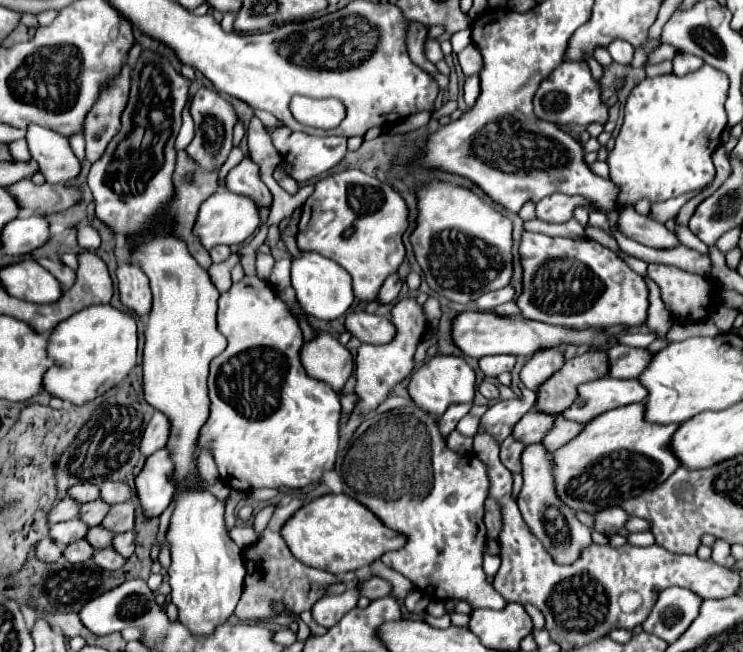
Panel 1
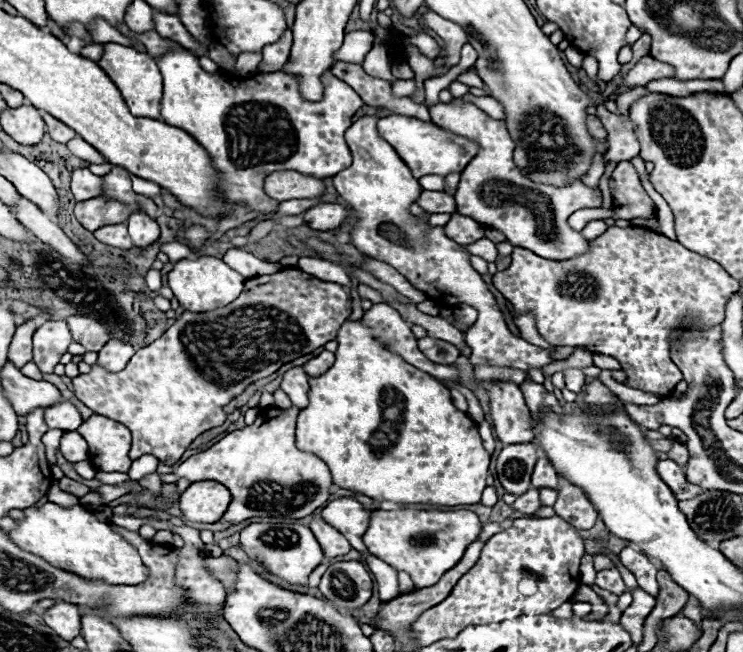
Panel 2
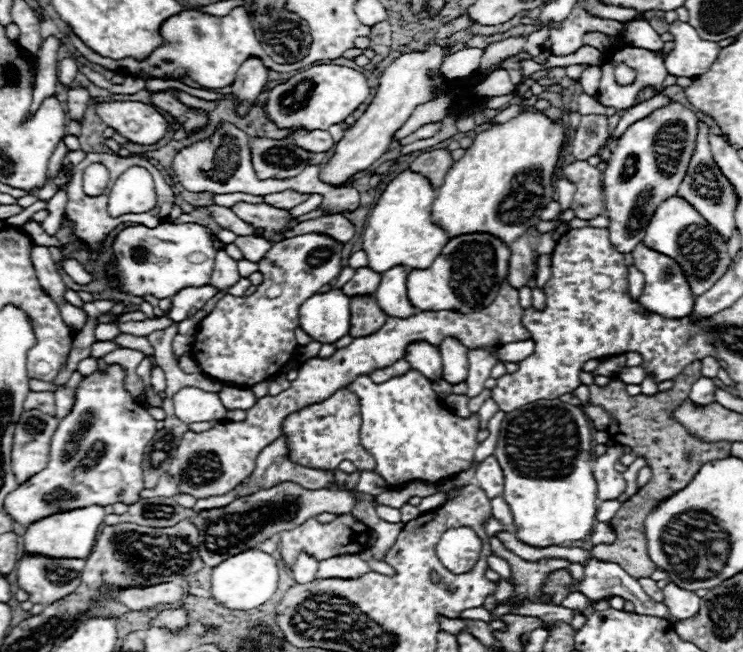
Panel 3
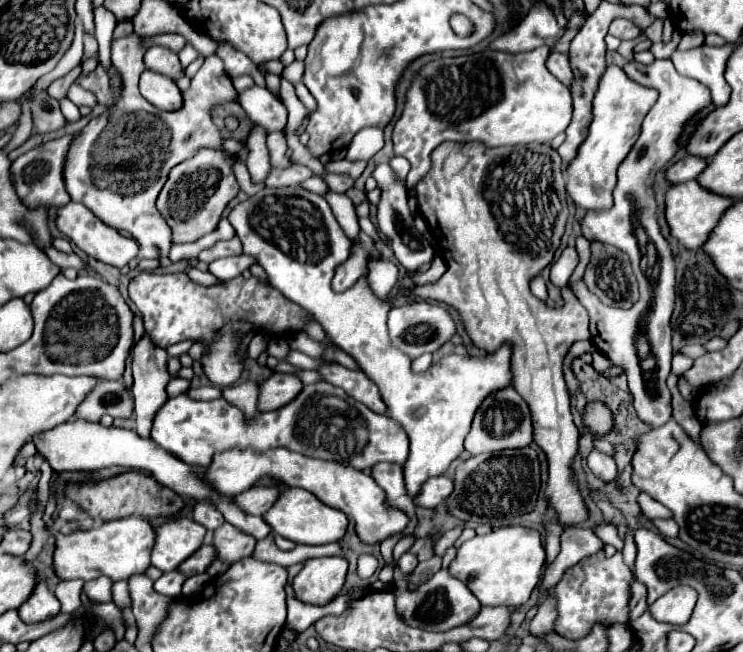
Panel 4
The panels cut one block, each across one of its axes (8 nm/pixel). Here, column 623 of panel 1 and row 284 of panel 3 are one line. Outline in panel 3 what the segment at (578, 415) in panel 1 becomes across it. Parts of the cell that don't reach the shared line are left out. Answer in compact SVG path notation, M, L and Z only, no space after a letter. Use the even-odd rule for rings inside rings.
M394 266L382 274L380 286L376 288L376 302L384 306L384 312L388 316L412 316L418 310L410 304L408 300L408 290L406 290L406 276L408 268L406 266Z

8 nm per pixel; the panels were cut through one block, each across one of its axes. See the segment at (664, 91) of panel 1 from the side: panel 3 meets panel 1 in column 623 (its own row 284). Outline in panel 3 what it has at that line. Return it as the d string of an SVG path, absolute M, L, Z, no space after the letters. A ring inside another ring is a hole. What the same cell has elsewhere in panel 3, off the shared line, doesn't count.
M160 224L156 228L146 228L146 226L134 226L122 230L114 244L112 244L114 260L110 264L118 264L118 274L122 284L122 290L128 294L144 296L144 294L154 294L156 298L170 298L184 286L204 286L210 282L212 270L214 270L214 256L216 256L216 246L212 240L212 232L206 226L200 224Z

